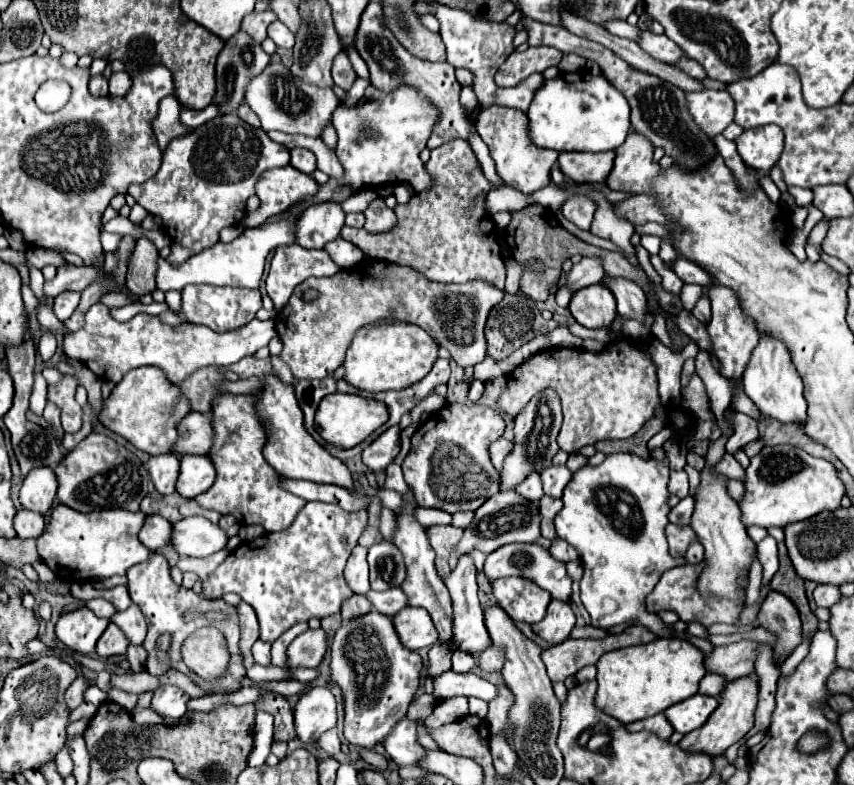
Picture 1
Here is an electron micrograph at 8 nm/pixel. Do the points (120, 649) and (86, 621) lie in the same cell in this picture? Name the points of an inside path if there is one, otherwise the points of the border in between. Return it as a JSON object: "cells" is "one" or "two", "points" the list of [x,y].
{"cells":"two","points":[[95,655],[98,639],[100,639],[101,634],[104,633],[104,631],[108,628],[108,625],[111,622]]}

